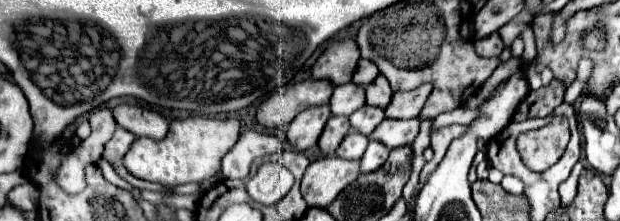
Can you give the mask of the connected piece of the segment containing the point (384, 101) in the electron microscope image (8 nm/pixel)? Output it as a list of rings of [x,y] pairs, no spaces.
[[[378,75],[370,85],[364,87],[366,89],[366,103],[368,105],[378,105],[378,107],[386,107],[392,99],[392,87],[386,81],[384,75]]]

